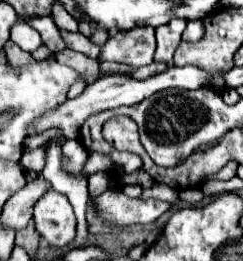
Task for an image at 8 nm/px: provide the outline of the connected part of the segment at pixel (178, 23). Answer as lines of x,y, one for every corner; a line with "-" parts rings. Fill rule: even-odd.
173,18
169,24
163,24
163,26
155,28
157,43
155,60
167,62
167,64
173,62
173,52
177,50
179,42
181,42
181,34
185,30
185,24
187,22
183,22
181,18

